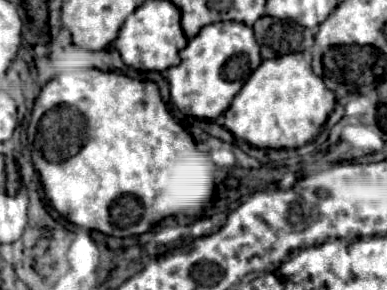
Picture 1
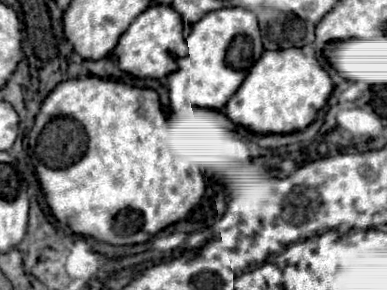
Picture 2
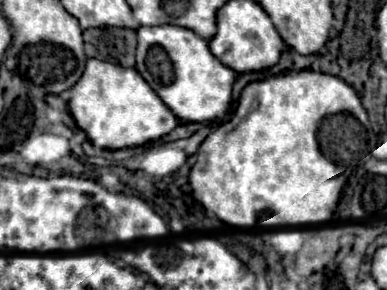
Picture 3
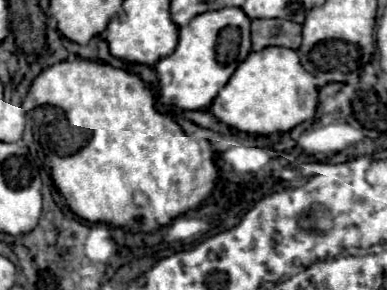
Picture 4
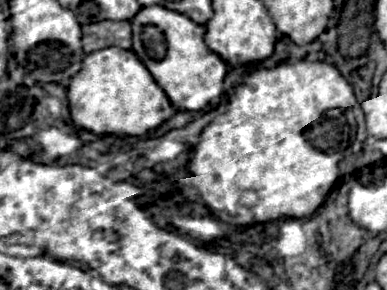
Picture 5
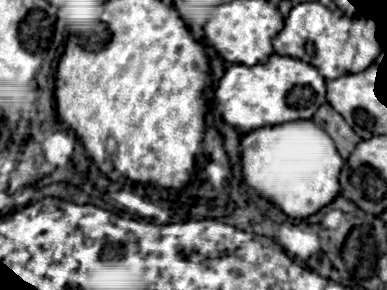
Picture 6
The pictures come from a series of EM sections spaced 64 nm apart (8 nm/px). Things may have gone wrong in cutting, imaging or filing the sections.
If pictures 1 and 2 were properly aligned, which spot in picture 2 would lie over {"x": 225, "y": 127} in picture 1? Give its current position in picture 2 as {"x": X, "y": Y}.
{"x": 228, "y": 119}

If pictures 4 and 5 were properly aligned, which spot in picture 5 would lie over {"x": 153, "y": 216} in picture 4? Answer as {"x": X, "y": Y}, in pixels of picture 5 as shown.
{"x": 236, "y": 215}

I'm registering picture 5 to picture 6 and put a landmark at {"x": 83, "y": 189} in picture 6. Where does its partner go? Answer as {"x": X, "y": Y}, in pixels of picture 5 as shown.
{"x": 246, "y": 250}

